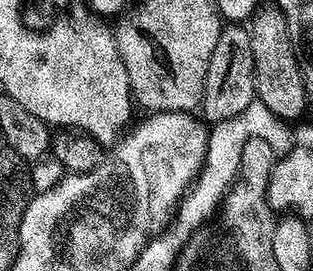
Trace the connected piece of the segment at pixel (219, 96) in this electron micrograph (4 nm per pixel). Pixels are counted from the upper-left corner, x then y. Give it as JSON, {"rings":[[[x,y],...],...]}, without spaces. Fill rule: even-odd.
{"rings":[[[243,25],[224,26],[217,37],[217,49],[213,49],[213,57],[209,57],[209,73],[205,73],[202,118],[211,125],[229,121],[229,117],[245,113],[245,109],[249,109],[249,105],[256,102],[256,99],[253,49],[249,45],[247,28]]]}

